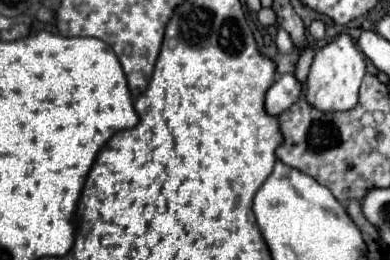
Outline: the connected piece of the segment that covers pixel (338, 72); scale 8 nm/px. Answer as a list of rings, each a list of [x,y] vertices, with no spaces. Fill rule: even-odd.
[[[341,35],[315,53],[315,59],[307,75],[305,99],[311,107],[317,107],[319,111],[325,113],[353,109],[359,101],[359,85],[363,75],[365,75],[365,57],[359,53],[349,35]]]

